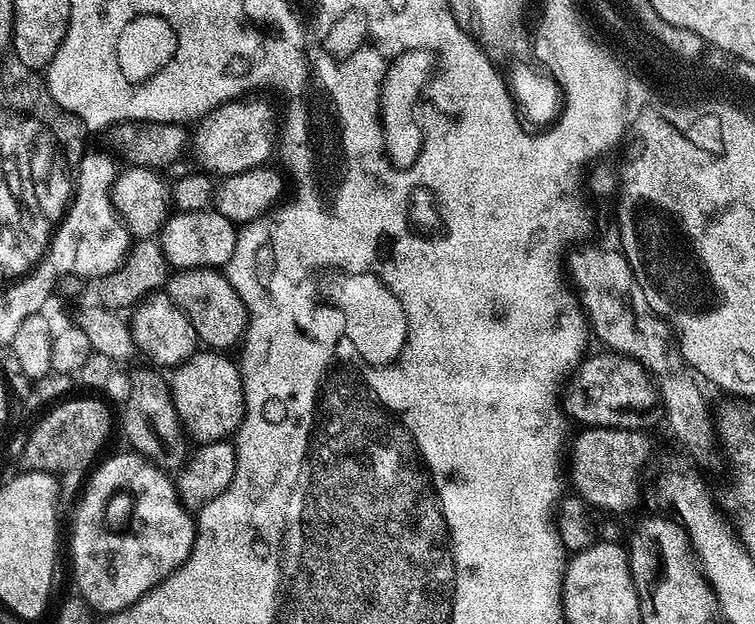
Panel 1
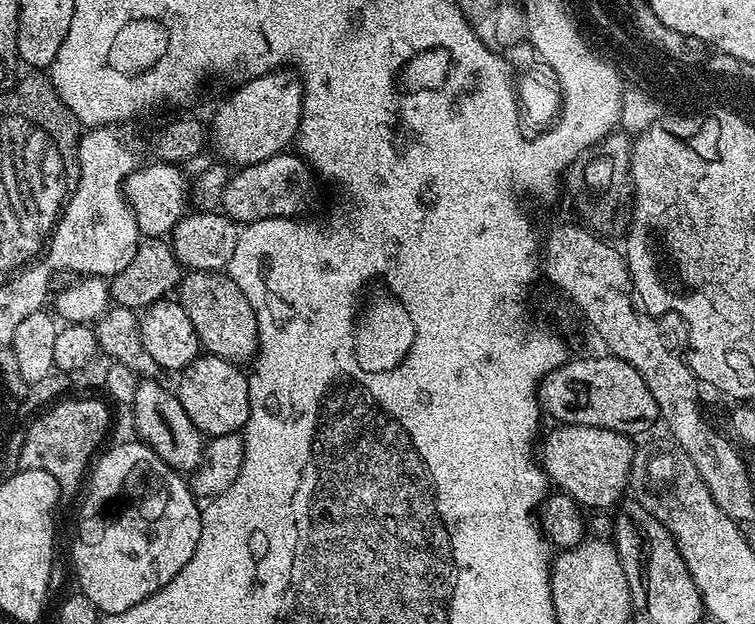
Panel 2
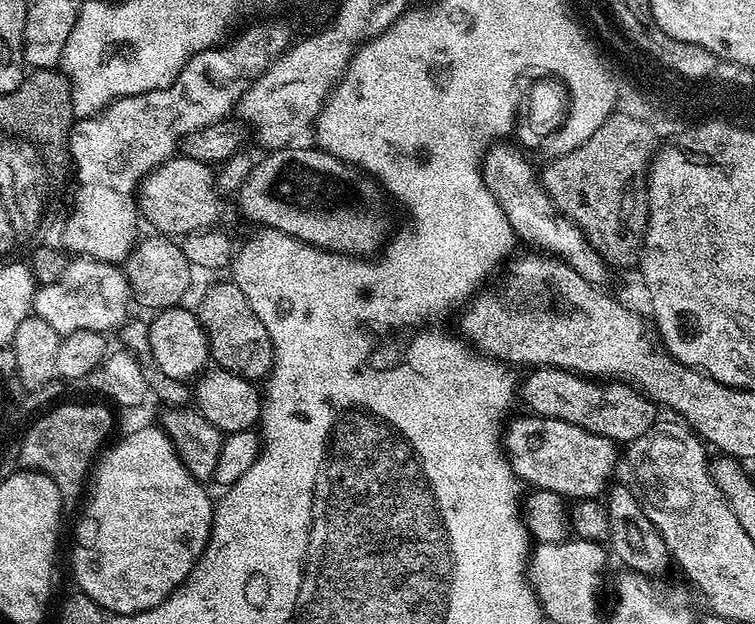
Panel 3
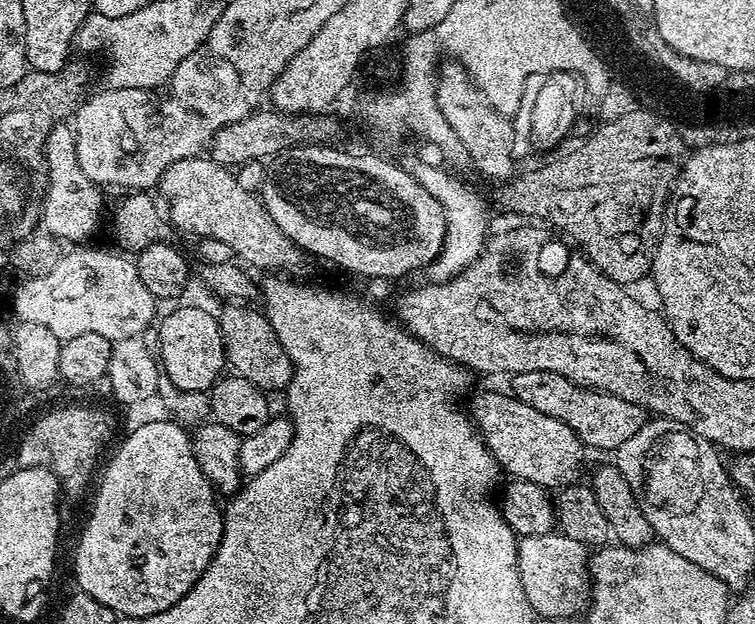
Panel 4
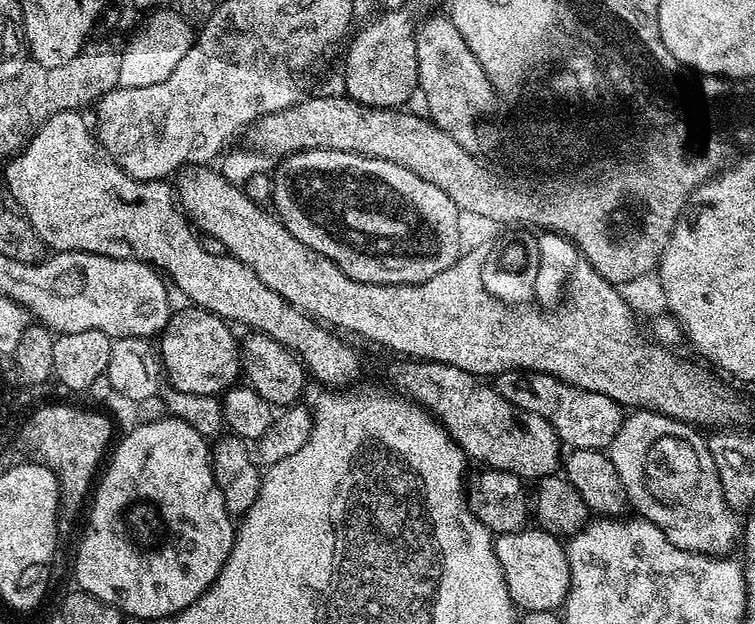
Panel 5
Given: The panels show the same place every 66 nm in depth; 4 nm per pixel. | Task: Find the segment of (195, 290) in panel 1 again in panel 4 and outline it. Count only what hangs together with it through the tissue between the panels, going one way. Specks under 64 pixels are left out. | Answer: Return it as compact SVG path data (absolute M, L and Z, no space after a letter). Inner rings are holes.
M228 302L223 306L218 319L227 367L235 375L246 378L246 382L254 382L254 386L264 389L265 393L287 389L294 369L282 342L278 342L278 334L274 334L274 326L270 326L263 311L256 309L255 312L244 302Z

